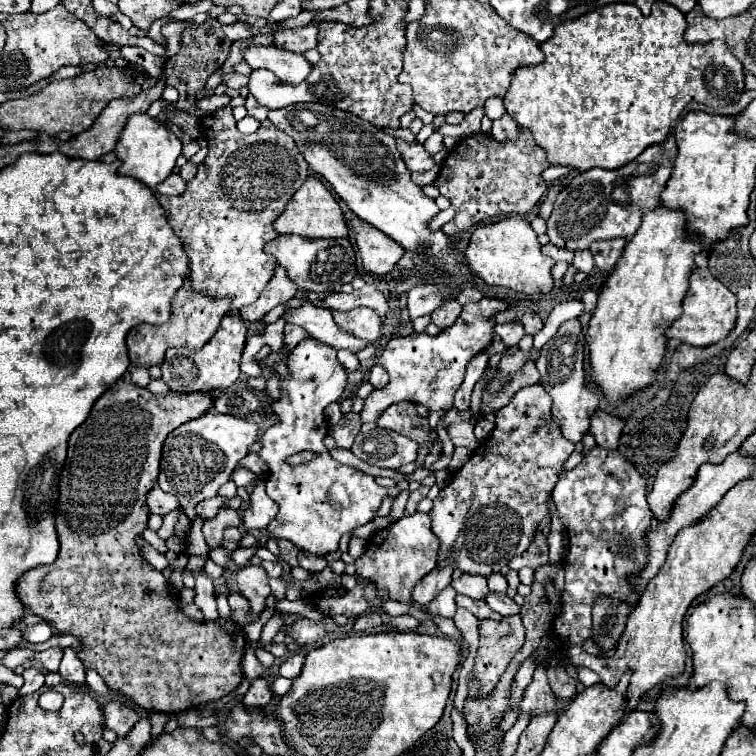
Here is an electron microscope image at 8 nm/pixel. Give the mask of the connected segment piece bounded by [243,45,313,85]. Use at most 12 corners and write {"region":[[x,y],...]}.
{"region":[[275,45],[249,47],[251,69],[269,69],[283,83],[301,83],[313,67]]}

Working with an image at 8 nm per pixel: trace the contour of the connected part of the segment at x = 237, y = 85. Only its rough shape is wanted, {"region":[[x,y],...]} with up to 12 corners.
{"region":[[241,73],[225,75],[223,83],[231,89],[247,85],[249,77]]}

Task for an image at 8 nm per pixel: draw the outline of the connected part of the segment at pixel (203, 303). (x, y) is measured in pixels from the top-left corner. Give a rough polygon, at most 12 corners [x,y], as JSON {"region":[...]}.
{"region":[[185,285],[163,325],[127,335],[129,359],[161,365],[165,349],[201,349],[231,299],[207,299]]}

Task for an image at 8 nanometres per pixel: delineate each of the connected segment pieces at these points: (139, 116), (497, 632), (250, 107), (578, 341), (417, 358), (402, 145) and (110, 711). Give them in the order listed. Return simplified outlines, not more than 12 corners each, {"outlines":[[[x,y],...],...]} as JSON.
{"outlines":[[[147,113],[127,119],[119,175],[151,191],[173,173],[181,141]],[[519,615],[479,621],[469,697],[491,693],[521,649]],[[249,95],[245,109],[247,115],[263,121],[267,117],[265,107],[257,105],[257,101]],[[569,319],[535,365],[573,443],[599,405],[585,381],[585,337]],[[505,301],[463,306],[437,337],[391,339],[379,357],[389,383],[365,423],[399,401],[449,411],[465,367],[493,339]],[[397,139],[397,149],[411,171],[435,165],[423,143]],[[117,699],[105,703],[105,725],[125,737],[139,719]]]}

